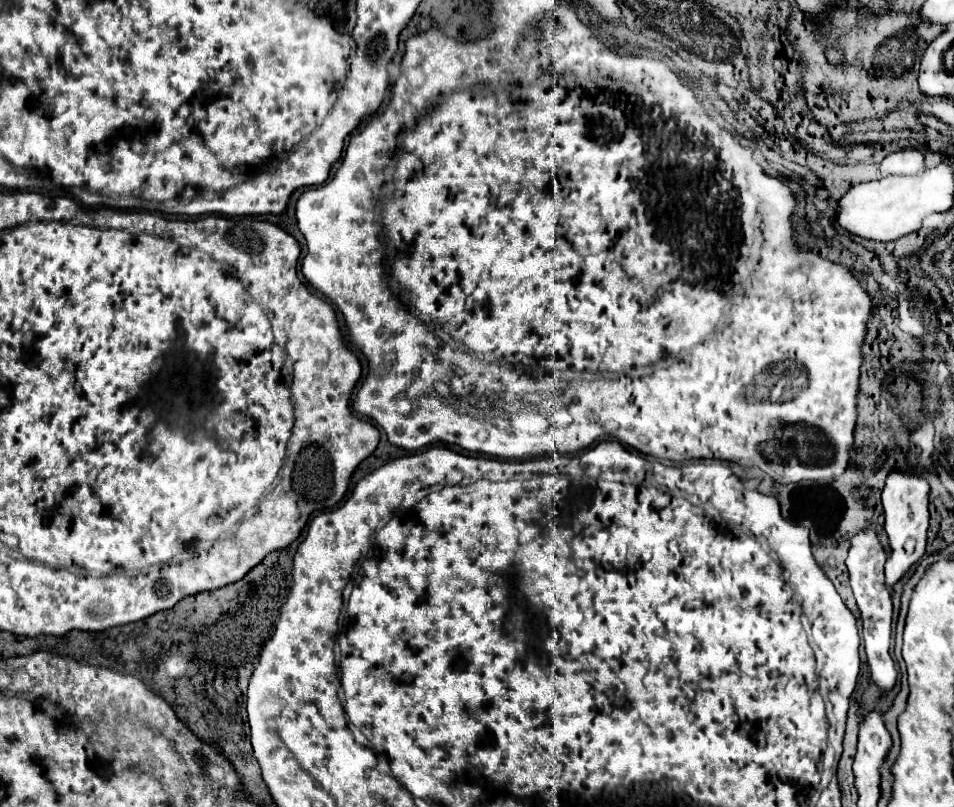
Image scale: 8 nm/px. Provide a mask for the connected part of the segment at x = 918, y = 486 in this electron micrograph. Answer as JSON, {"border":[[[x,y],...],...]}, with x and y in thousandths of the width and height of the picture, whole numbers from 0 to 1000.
{"border":[[[937,579],[935,586],[931,586],[929,591],[929,601],[925,606],[925,626],[927,626],[927,638],[929,638],[927,656],[931,660],[933,678],[935,678],[935,688],[929,695],[931,730],[935,730],[935,725],[969,688],[971,658],[973,658],[973,643],[975,643],[973,613],[975,613],[973,596],[964,589],[958,589],[954,581]]]}

